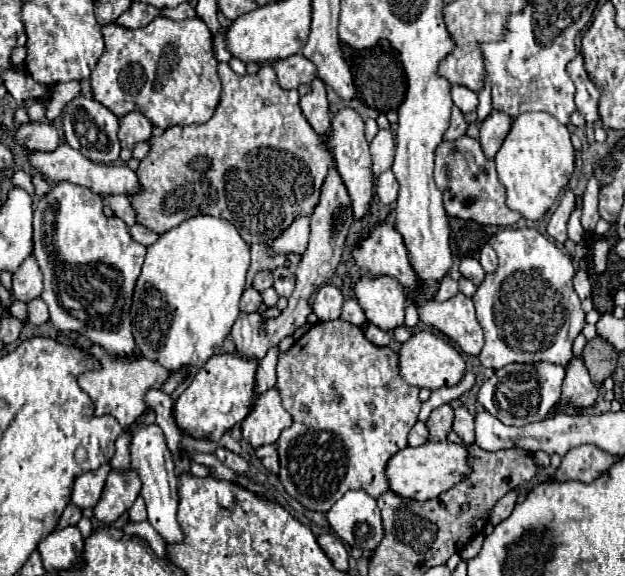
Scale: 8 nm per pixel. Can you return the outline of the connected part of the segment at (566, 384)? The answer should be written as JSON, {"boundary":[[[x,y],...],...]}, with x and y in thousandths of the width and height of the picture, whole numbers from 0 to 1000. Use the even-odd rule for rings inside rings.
{"boundary":[[[930,622],[914,625],[907,635],[907,653],[901,660],[901,681],[898,681],[891,705],[910,701],[917,708],[936,712],[952,701],[955,688],[958,688],[955,674],[942,656],[942,646],[939,646],[933,625]]]}

